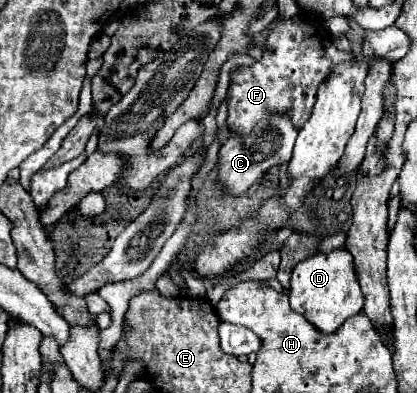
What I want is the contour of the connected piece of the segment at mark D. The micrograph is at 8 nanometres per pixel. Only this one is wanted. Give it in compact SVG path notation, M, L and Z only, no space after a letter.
M337 248L329 254L315 252L313 256L301 260L291 274L289 300L291 308L303 314L315 328L321 332L335 332L347 318L363 310L363 292L353 264L353 254L345 248Z

